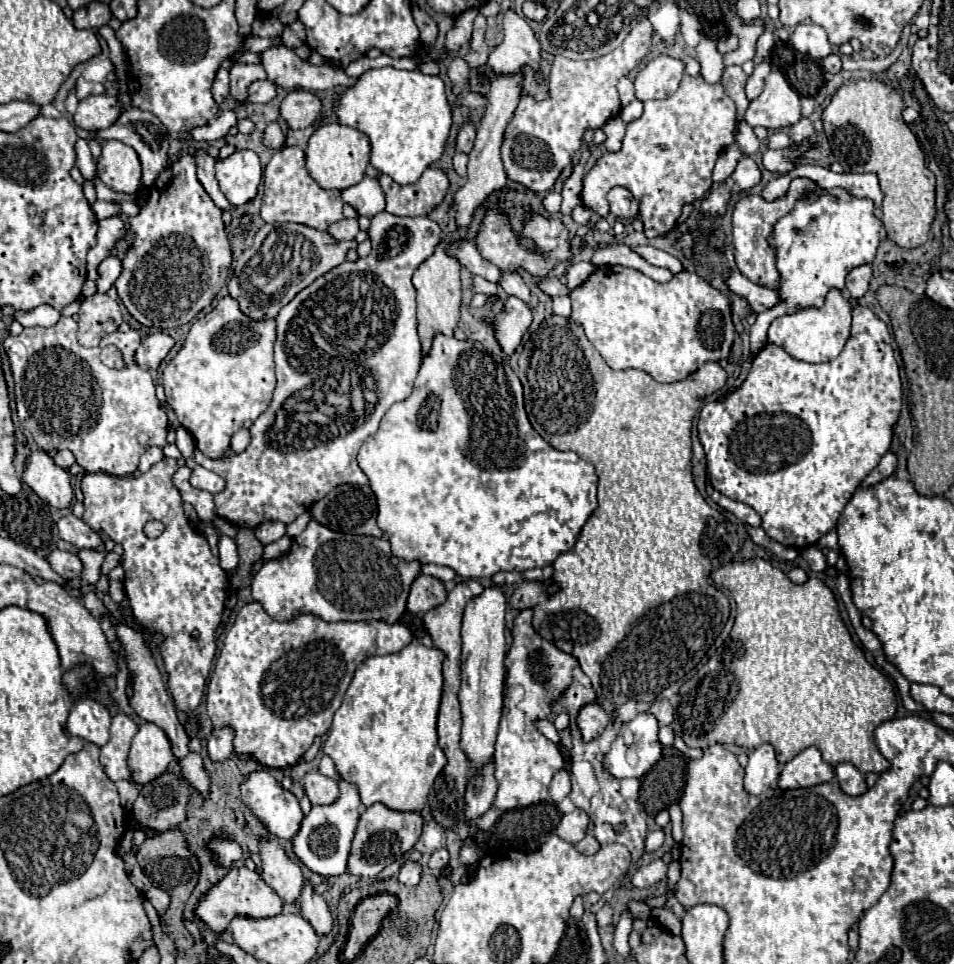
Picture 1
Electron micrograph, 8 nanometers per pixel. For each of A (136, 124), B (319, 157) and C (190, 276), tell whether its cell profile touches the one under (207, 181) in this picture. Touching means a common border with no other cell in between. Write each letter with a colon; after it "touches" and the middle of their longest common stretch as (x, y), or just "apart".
A: apart
B: apart
C: touches (203, 186)

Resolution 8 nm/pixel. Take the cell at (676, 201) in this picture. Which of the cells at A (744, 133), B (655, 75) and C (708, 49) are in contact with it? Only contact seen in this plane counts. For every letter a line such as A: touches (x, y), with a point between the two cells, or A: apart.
A: touches (734, 132)
B: touches (671, 94)
C: touches (709, 82)

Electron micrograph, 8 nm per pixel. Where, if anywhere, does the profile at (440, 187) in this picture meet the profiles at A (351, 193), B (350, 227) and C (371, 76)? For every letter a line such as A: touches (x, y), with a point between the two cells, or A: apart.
A: touches (383, 191)
B: apart
C: touches (405, 184)

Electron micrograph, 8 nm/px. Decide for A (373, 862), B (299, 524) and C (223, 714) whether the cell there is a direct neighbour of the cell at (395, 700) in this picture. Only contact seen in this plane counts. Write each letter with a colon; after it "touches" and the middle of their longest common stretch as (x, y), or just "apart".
A: touches (392, 808)
B: apart
C: touches (354, 673)

